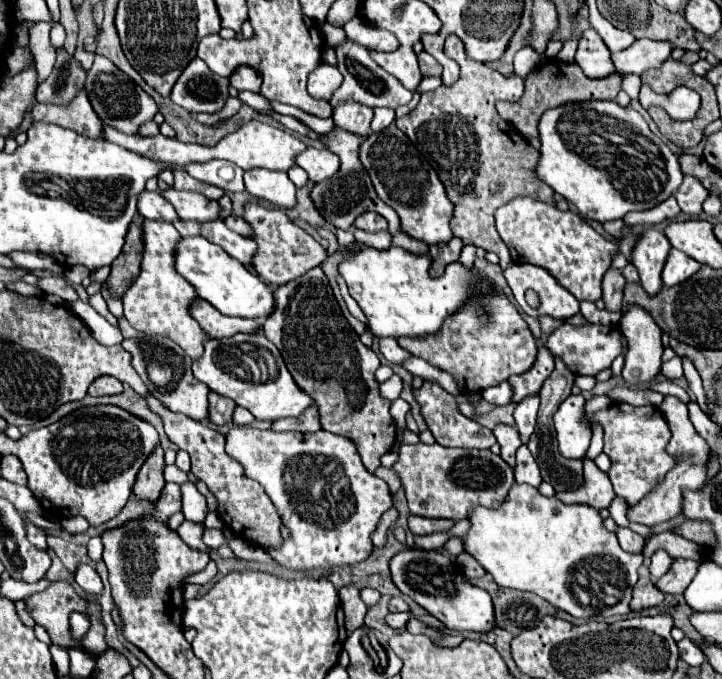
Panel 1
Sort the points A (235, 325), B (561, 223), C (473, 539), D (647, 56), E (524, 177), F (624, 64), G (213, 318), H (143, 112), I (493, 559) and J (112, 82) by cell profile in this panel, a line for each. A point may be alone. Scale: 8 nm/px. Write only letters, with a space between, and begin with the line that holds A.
A G
B
C I
D F
E
H J

